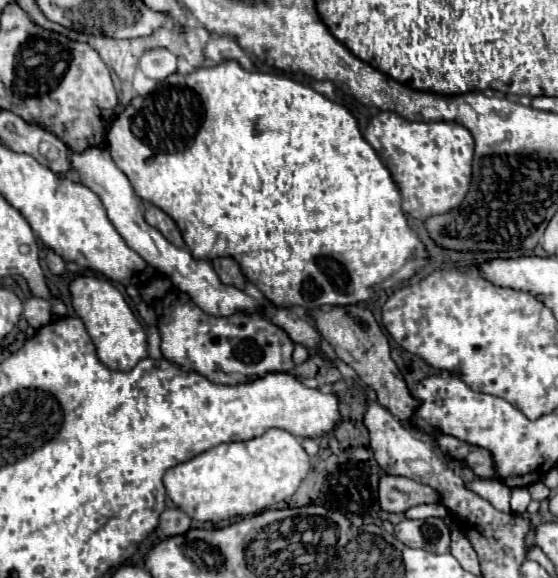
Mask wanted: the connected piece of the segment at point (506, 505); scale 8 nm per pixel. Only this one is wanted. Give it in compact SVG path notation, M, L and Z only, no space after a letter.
M476 478L472 482L466 482L466 488L474 494L478 494L480 498L488 500L496 510L500 512L512 512L510 510L510 488L504 486L500 480L496 478Z

